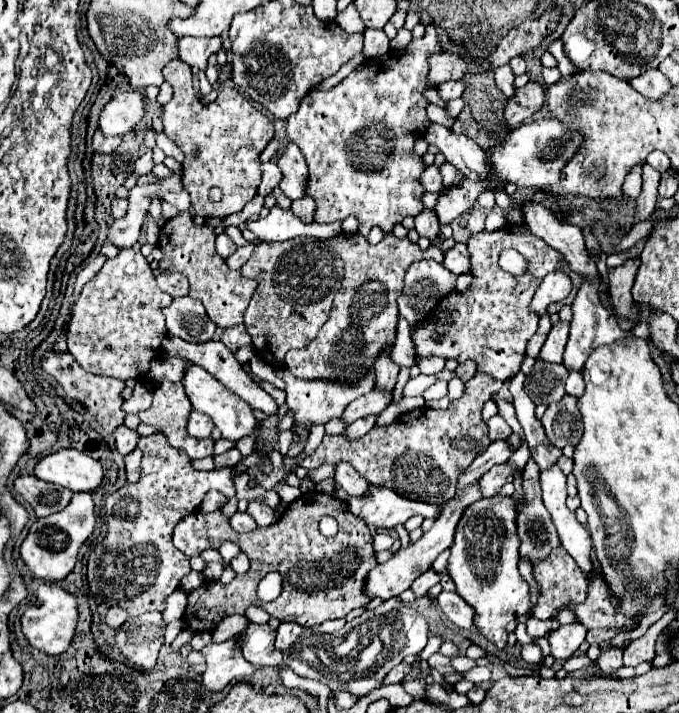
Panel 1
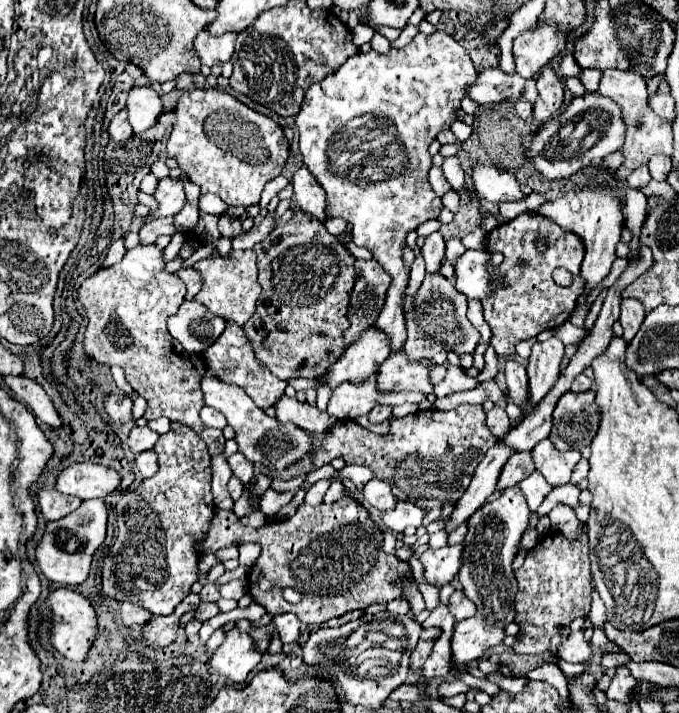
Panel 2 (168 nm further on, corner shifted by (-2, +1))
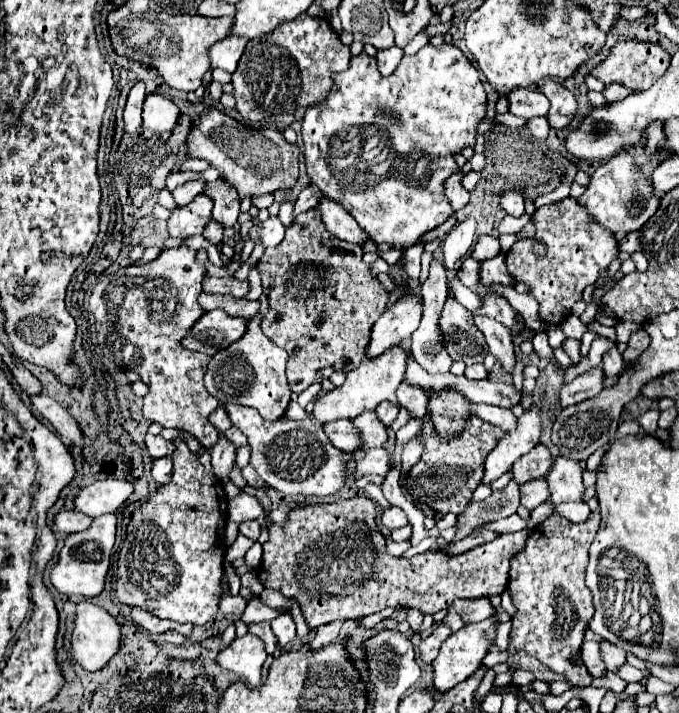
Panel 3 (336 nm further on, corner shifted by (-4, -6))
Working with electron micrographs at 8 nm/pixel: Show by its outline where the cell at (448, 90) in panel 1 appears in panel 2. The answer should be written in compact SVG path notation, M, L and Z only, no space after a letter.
M488 68L466 88L466 96L478 104L502 104L518 98L534 102L538 96L534 82L534 78L520 78L518 74L504 74L500 68Z

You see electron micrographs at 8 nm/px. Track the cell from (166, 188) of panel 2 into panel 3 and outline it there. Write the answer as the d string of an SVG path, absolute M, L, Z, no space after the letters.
M188 181L188 183L180 185L180 187L176 187L176 189L172 191L172 195L174 195L176 203L178 203L180 207L184 207L184 205L188 205L190 201L194 201L196 195L200 195L200 193L204 191L204 185L206 185L206 181Z

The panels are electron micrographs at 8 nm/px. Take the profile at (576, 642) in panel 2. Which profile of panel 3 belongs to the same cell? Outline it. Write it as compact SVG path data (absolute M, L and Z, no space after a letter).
M584 641L582 645L582 661L586 669L590 671L592 677L604 677L606 675L606 665L600 655L600 647L596 641Z

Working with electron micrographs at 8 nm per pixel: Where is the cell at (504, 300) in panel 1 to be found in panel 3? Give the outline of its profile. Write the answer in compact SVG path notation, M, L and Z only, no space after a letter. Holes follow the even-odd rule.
M572 197L540 207L534 213L534 223L536 235L514 243L506 255L506 265L516 281L524 281L532 287L530 293L540 303L540 317L548 325L560 325L570 315L572 305L582 299L584 287L594 285L600 273L618 257L618 241ZM536 243L548 245L546 257L536 255Z

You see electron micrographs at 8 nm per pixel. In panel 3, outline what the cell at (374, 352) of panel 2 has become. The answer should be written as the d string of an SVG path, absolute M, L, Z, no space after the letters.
M408 291L402 295L402 299L392 303L376 321L368 345L368 359L410 339L422 317L422 297L414 297L414 293L416 291Z

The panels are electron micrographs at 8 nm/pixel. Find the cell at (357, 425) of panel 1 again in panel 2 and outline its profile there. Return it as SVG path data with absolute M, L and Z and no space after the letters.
M378 404L376 408L372 408L372 410L368 412L368 420L370 420L370 424L374 426L374 424L380 424L380 422L388 420L390 414L392 414L392 406L382 406L382 404Z

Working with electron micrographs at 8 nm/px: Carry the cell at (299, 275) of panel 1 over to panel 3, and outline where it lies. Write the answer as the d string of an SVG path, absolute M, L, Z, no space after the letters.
M316 207L300 213L294 219L294 225L286 229L284 241L274 249L266 249L264 257L256 265L264 289L260 297L260 313L264 315L262 331L272 343L288 351L290 359L286 367L286 379L294 393L302 393L314 381L328 379L338 369L356 369L360 365L360 359L366 357L370 327L378 321L382 311L386 311L390 293L370 273L370 267L362 261L362 253L364 251L358 245L346 243L330 233L326 235L326 227Z

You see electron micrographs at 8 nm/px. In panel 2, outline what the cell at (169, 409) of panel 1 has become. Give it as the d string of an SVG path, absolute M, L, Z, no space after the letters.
M136 246L124 258L86 278L78 290L78 300L86 310L88 326L84 334L84 352L98 364L122 366L132 388L146 398L146 420L166 416L190 426L208 446L210 456L224 452L222 430L202 424L198 412L204 406L200 378L206 372L200 354L186 352L166 330L166 318L178 310L186 286L174 274L164 272L162 250L156 246Z

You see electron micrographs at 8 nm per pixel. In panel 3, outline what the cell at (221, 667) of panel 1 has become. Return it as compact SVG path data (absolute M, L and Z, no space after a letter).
M246 633L244 637L236 637L224 651L220 651L218 663L224 669L234 671L242 679L246 679L250 687L258 687L266 657L268 653L262 639L252 633Z

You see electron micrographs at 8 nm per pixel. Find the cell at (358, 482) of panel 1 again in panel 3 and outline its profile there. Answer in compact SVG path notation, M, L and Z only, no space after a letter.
M390 507L382 513L382 523L388 529L400 529L400 527L408 525L408 519L406 519L406 513L400 507Z

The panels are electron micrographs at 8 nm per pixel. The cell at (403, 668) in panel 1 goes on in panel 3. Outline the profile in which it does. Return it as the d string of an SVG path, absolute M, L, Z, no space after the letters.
M440 623L440 625L436 627L436 631L434 631L428 639L424 639L424 641L420 643L420 659L422 659L424 663L432 663L432 661L436 659L438 651L440 651L440 645L448 639L450 633L452 633L450 627L448 627L446 623Z

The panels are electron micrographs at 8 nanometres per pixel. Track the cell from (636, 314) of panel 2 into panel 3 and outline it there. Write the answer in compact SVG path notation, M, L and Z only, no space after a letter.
M638 329L636 333L632 333L628 341L628 349L624 351L624 361L632 363L634 359L638 359L638 355L642 355L642 351L646 351L648 345L650 345L650 337L646 335L644 329Z

